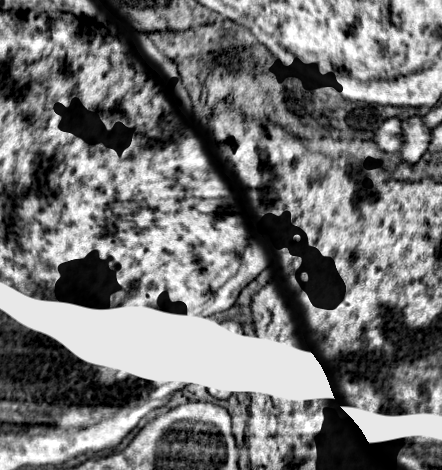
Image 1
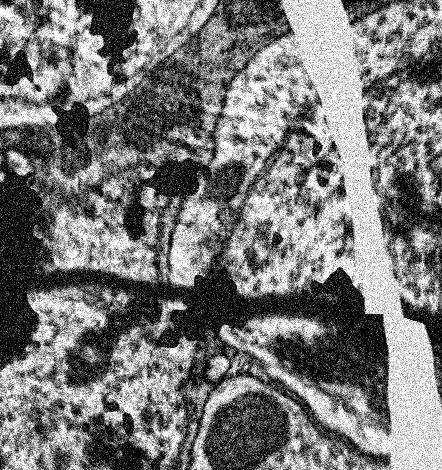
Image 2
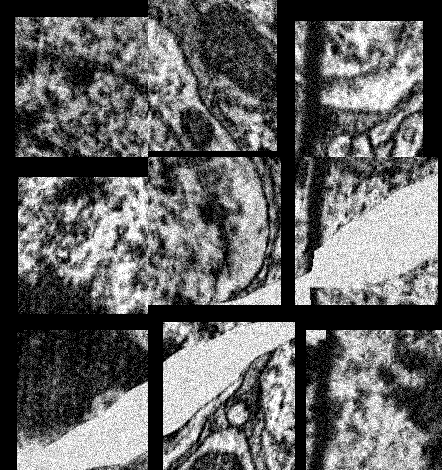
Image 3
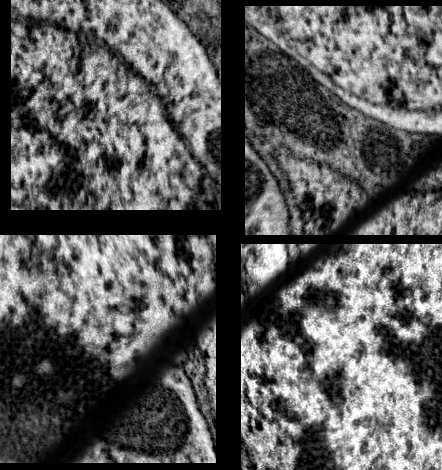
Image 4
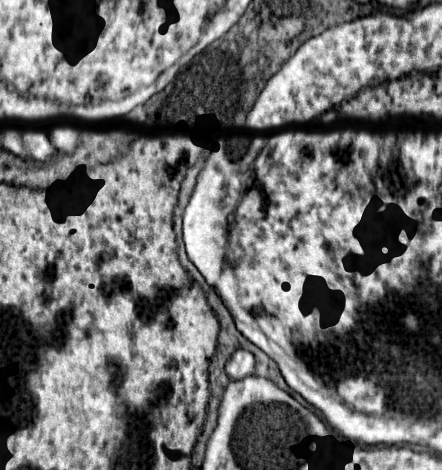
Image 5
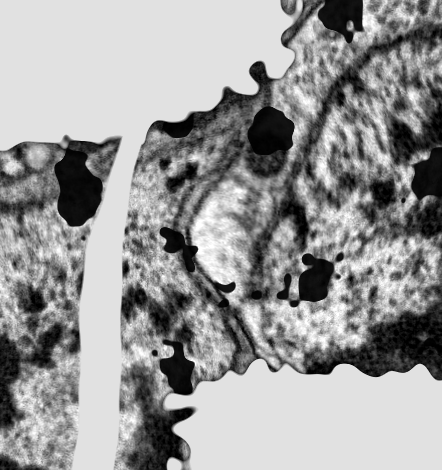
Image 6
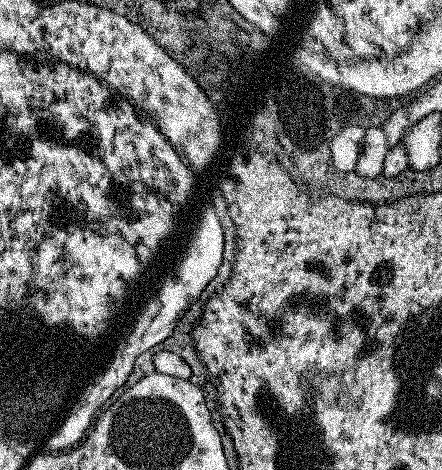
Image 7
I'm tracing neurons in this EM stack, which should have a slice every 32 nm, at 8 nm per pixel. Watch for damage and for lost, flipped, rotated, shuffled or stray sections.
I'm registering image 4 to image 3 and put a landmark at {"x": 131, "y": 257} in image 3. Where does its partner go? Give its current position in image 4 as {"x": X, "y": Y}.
{"x": 126, "y": 310}

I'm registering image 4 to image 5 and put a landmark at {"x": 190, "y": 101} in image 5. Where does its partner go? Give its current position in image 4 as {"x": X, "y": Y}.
{"x": 302, "y": 101}

